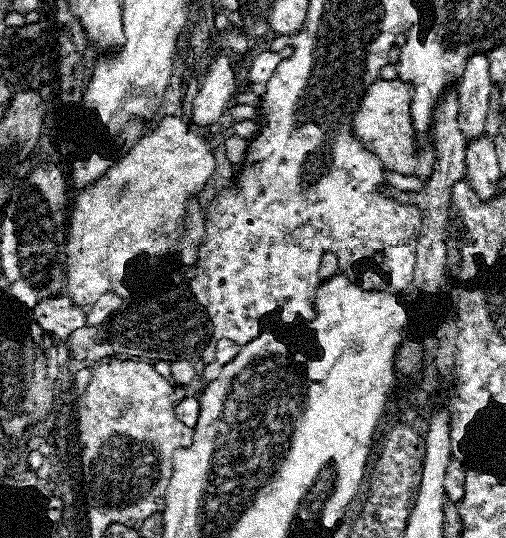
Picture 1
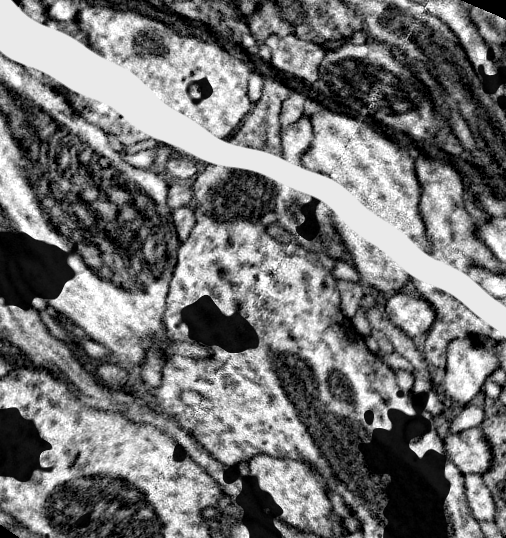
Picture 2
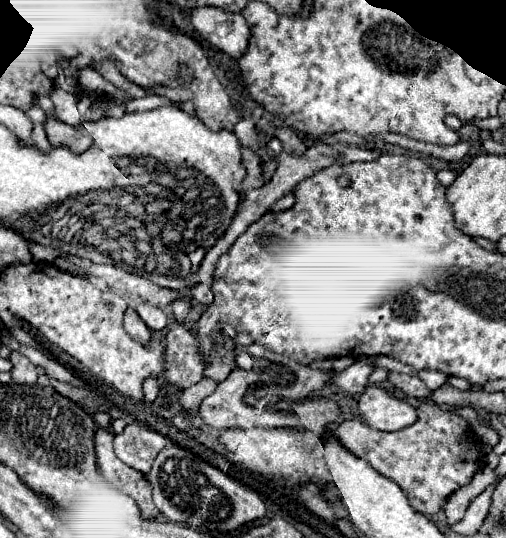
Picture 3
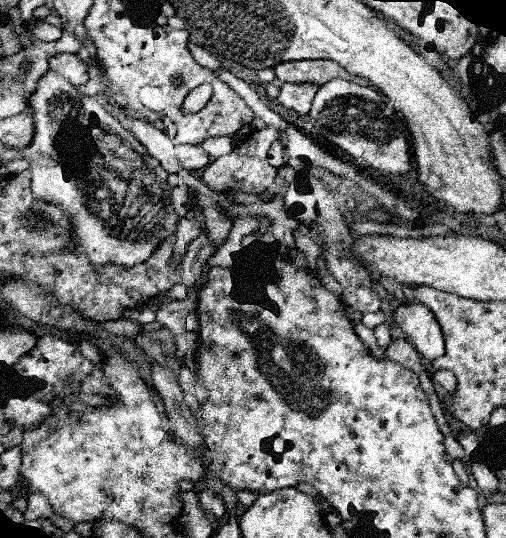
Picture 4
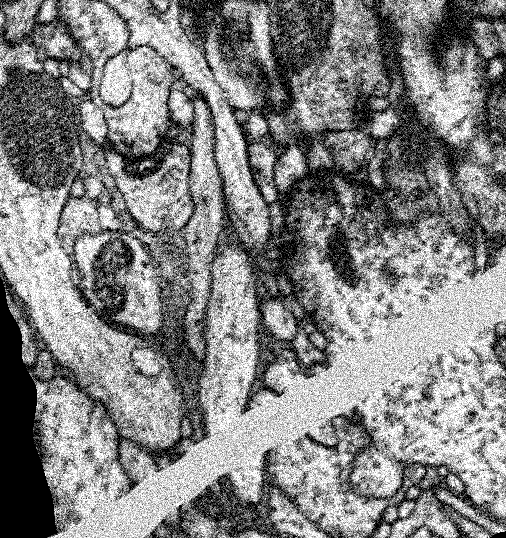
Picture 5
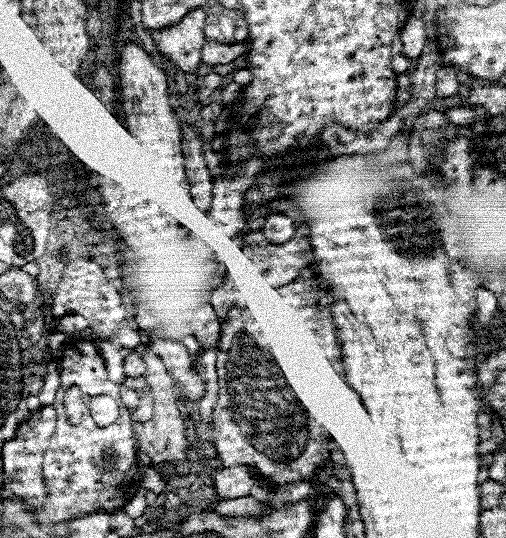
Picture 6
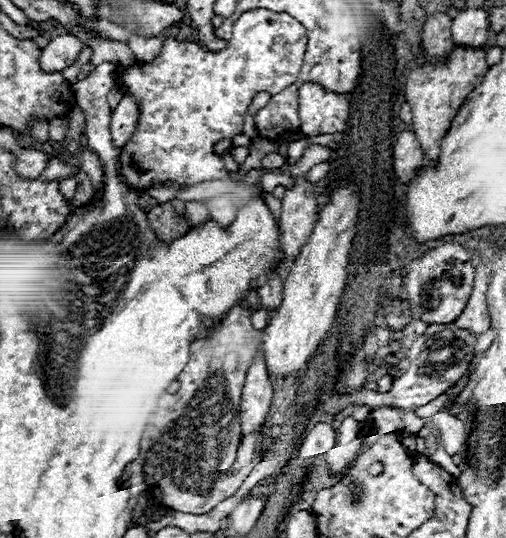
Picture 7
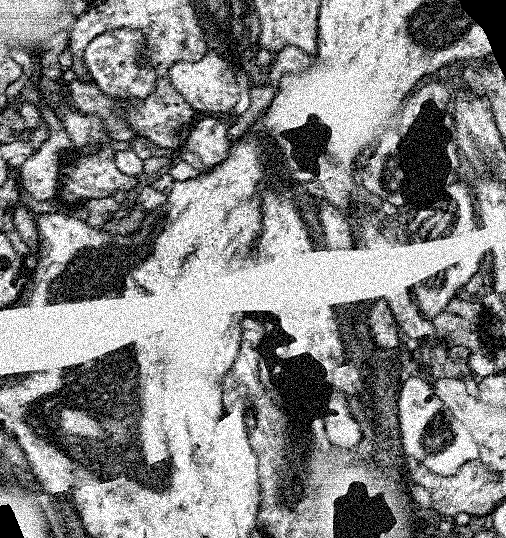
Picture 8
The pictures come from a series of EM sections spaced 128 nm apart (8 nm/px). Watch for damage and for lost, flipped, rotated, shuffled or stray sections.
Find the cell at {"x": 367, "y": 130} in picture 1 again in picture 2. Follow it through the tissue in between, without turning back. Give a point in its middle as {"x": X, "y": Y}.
{"x": 296, "y": 494}

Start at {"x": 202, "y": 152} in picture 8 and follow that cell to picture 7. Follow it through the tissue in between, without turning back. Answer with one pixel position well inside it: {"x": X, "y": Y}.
{"x": 299, "y": 211}

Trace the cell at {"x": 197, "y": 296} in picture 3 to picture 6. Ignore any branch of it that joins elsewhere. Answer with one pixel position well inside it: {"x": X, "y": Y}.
{"x": 204, "y": 325}

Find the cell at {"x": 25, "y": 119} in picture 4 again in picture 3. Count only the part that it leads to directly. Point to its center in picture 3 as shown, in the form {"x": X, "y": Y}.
{"x": 59, "y": 134}

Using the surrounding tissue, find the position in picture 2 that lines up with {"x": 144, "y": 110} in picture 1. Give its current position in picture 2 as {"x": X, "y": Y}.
{"x": 450, "y": 242}

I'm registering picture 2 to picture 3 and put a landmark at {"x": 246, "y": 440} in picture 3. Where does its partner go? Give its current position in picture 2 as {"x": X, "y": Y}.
{"x": 343, "y": 159}

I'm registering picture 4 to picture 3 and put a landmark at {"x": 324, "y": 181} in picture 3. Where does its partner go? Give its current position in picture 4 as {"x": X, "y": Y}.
{"x": 181, "y": 350}

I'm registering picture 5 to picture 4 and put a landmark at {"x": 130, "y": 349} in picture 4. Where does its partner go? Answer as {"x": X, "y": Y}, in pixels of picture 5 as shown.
{"x": 414, "y": 122}

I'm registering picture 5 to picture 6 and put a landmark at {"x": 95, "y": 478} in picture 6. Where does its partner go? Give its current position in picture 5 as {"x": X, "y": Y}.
{"x": 122, "y": 2}

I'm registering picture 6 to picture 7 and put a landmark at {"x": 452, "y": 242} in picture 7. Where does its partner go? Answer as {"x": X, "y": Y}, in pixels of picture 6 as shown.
{"x": 5, "y": 182}

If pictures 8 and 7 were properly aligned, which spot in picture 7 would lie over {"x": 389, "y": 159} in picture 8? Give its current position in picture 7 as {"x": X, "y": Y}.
{"x": 442, "y": 275}

